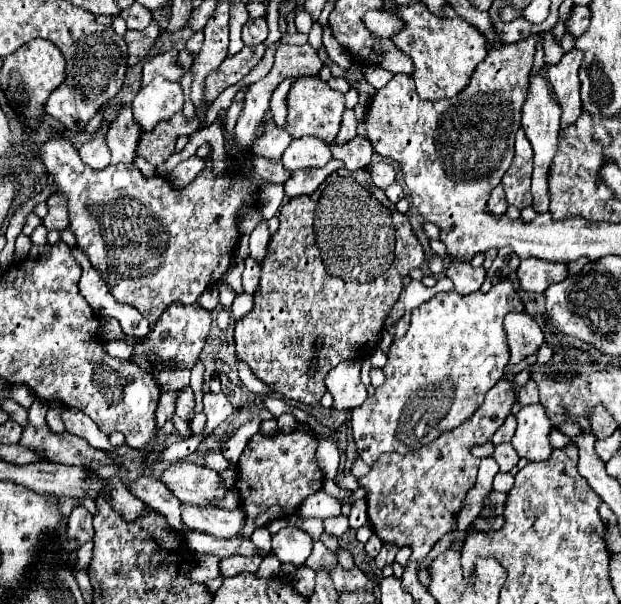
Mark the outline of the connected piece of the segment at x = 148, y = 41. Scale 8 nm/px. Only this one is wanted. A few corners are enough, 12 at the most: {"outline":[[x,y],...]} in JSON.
{"outline":[[159,25],[145,31],[127,31],[123,39],[129,49],[129,67],[149,53]]}

